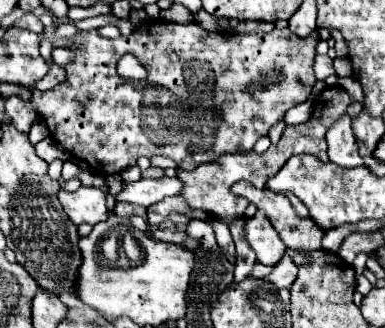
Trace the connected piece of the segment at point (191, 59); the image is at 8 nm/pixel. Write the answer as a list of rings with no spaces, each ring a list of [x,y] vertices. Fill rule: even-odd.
[[[149,19],[145,23],[141,23],[129,37],[117,37],[117,39],[103,39],[97,35],[97,31],[83,31],[83,41],[79,47],[75,47],[75,61],[69,63],[65,67],[67,79],[65,83],[55,85],[49,91],[35,91],[31,97],[31,103],[35,105],[37,113],[41,115],[41,119],[45,121],[45,125],[51,131],[51,137],[63,145],[63,149],[67,149],[71,155],[75,155],[77,159],[85,159],[87,165],[91,167],[91,171],[99,173],[99,175],[115,175],[121,173],[123,169],[131,167],[137,163],[139,157],[153,157],[153,155],[163,155],[163,157],[171,157],[177,163],[177,169],[195,169],[197,165],[215,161],[221,155],[237,155],[237,153],[249,153],[255,145],[255,141],[263,135],[269,133],[269,129],[273,125],[277,125],[285,113],[307,101],[313,85],[315,85],[315,75],[313,75],[313,57],[315,57],[315,43],[317,43],[317,31],[311,37],[297,37],[293,35],[289,29],[273,29],[271,33],[223,33],[223,31],[205,31],[203,27],[199,27],[197,23],[189,23],[189,25],[179,25],[179,23],[167,23],[161,19]],[[125,53],[133,53],[137,55],[137,59],[141,61],[141,65],[149,71],[149,77],[145,81],[123,81],[119,79],[119,75],[115,73],[115,65],[121,59],[121,55]]]

